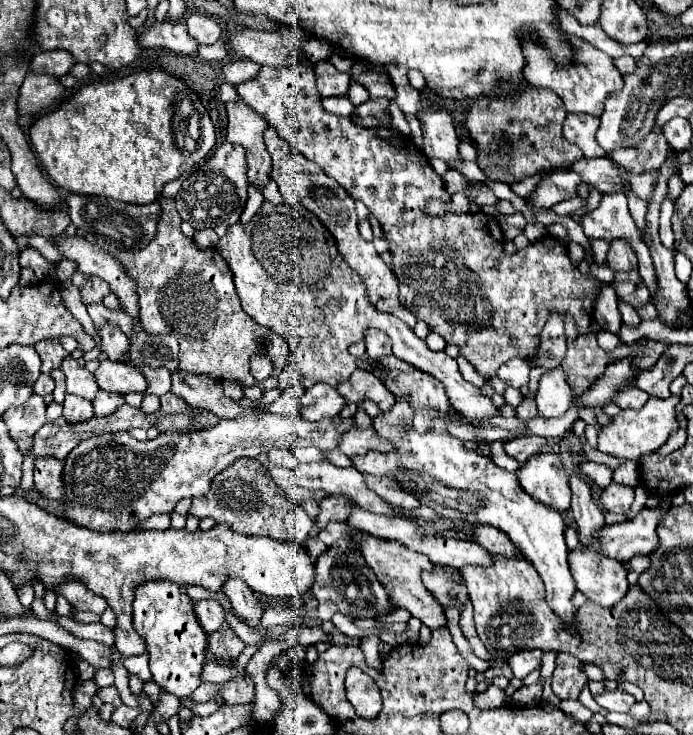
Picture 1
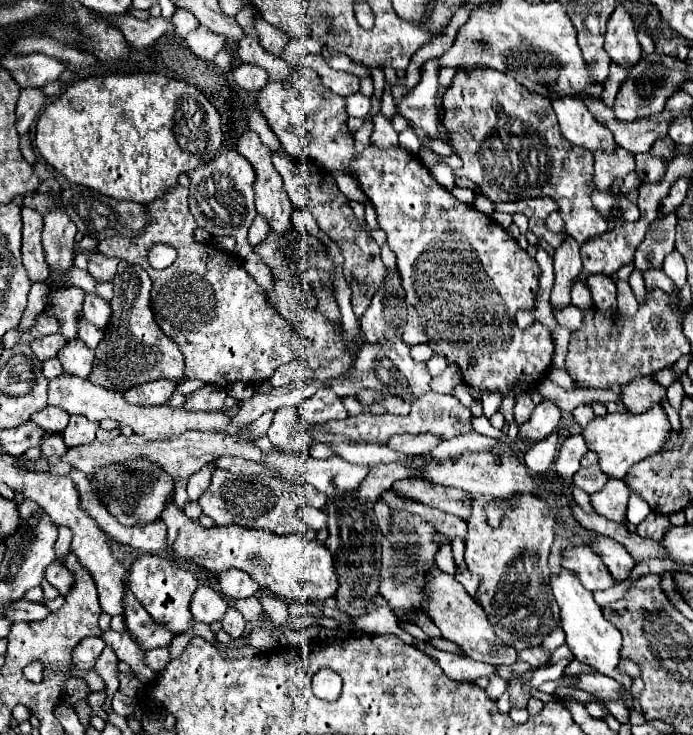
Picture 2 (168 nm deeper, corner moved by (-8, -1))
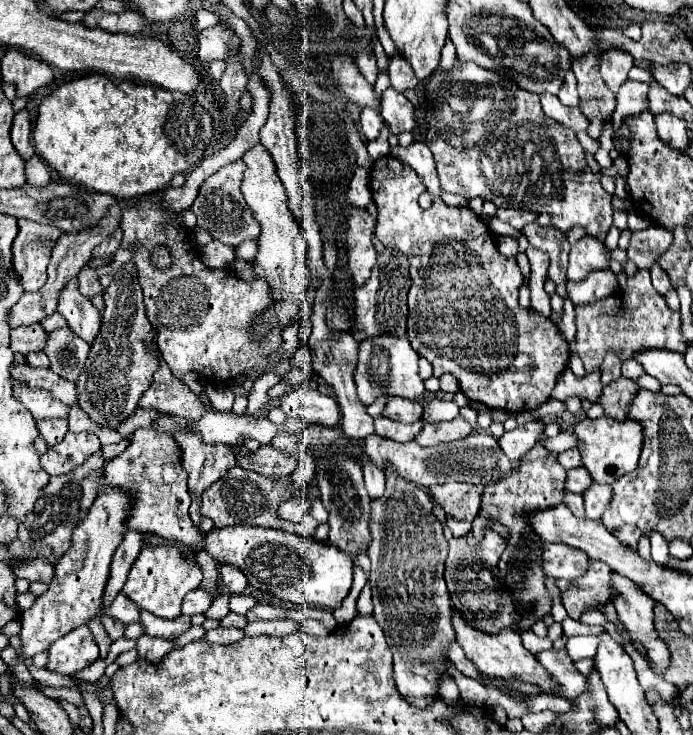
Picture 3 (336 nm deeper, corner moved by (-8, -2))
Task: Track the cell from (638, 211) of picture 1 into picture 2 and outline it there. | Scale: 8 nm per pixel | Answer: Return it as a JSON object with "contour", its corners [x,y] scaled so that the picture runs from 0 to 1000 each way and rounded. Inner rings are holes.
{"contour":[[[814,132],[814,135],[797,135],[797,148],[805,159],[811,184],[837,200],[846,200],[848,205],[886,205],[889,195],[883,189],[883,181],[866,170],[854,154],[837,140],[831,132]]]}

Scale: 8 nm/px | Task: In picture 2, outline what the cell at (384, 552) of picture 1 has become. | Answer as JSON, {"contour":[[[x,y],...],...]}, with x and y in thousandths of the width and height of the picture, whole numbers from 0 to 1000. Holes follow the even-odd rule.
{"contour":[[[626,771],[626,785],[618,793],[620,799],[620,826],[612,826],[618,839],[626,845],[626,850],[638,859],[641,869],[658,875],[664,883],[670,883],[670,888],[684,897],[684,899],[696,899],[696,902],[707,902],[707,905],[742,905],[747,899],[747,888],[742,880],[724,875],[724,869],[713,861],[710,850],[701,842],[701,834],[696,831],[696,826],[670,804],[670,799],[646,780],[638,780],[632,771]]]}

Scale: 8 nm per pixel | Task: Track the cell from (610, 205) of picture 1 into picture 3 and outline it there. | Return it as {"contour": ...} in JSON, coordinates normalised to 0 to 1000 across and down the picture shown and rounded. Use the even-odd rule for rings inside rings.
{"contour":[[[661,87],[646,98],[629,95],[618,109],[612,109],[615,133],[620,139],[620,152],[615,155],[618,177],[615,193],[626,210],[629,231],[635,239],[638,259],[667,264],[672,269],[693,267],[696,272],[707,272],[716,283],[745,283],[745,286],[765,286],[765,288],[791,288],[797,294],[794,307],[820,316],[825,307],[840,307],[851,321],[863,327],[874,324],[877,310],[883,307],[883,267],[866,253],[863,242],[846,223],[843,204],[828,180],[820,174],[808,174],[802,163],[785,158],[779,133],[768,125],[759,125],[739,114],[736,109],[724,106],[716,98],[704,98],[690,87],[681,87],[681,106],[675,101],[672,87]],[[655,133],[678,133],[672,139],[670,161],[632,161],[629,141],[638,136]]]}

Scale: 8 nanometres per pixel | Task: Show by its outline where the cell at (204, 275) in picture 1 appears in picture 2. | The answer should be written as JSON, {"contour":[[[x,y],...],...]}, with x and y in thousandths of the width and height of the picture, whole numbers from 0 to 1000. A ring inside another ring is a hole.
{"contour":[[[248,254],[248,260],[240,260],[231,271],[219,273],[211,279],[211,287],[216,293],[214,309],[202,320],[193,320],[190,325],[185,322],[162,322],[144,328],[141,341],[156,350],[169,350],[205,361],[211,371],[219,380],[219,423],[222,434],[242,456],[248,464],[257,467],[263,483],[266,483],[266,518],[271,516],[289,516],[297,524],[312,524],[323,527],[338,518],[352,518],[352,521],[375,521],[387,518],[392,507],[410,497],[418,494],[421,488],[430,486],[430,459],[387,412],[381,412],[381,393],[352,369],[352,363],[343,361],[335,344],[320,344],[306,333],[283,331],[280,328],[280,312],[283,301],[271,287],[271,257],[268,254]],[[214,331],[240,331],[248,333],[257,341],[257,352],[251,361],[245,361],[237,369],[225,369],[214,361],[211,344],[214,344]]]}

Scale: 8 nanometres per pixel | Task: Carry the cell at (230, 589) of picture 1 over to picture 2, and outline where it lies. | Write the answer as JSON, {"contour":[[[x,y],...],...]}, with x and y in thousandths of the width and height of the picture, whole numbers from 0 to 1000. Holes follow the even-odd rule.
{"contour":[[[329,774],[315,782],[317,804],[335,815],[355,815],[364,812],[372,804],[372,793],[364,790],[352,777],[346,774]]]}

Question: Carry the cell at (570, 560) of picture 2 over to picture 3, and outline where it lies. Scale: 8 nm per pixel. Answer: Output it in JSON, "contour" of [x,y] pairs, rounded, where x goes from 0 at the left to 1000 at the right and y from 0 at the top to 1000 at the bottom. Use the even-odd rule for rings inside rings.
{"contour":[[[788,740],[782,762],[785,762],[785,778],[805,789],[808,786],[834,789],[848,778],[851,770],[846,751],[837,751],[834,746],[817,740]]]}

